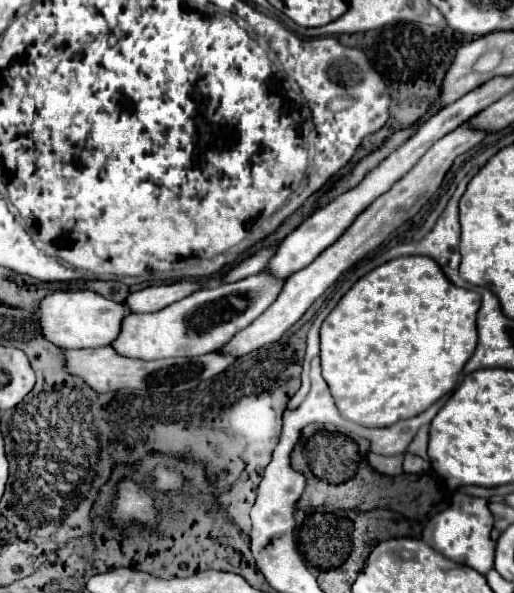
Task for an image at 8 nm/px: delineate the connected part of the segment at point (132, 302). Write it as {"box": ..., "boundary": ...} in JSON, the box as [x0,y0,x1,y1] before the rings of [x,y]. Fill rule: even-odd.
{"box":[124,281,200,313],"boundary":[[[192,281],[172,283],[172,285],[152,285],[152,287],[146,287],[142,291],[130,293],[128,299],[124,301],[124,305],[130,313],[160,311],[160,309],[168,307],[170,303],[188,297],[196,289],[200,289],[200,285],[192,283]]]}

